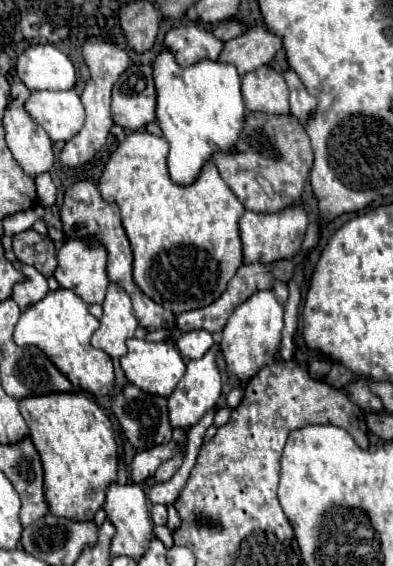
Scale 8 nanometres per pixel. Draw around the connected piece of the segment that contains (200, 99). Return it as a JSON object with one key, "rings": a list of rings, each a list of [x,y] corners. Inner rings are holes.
{"rings":[[[162,50],[154,60],[154,84],[156,84],[156,120],[168,140],[168,171],[176,184],[192,184],[200,174],[206,160],[212,158],[214,150],[228,150],[236,144],[244,122],[244,102],[240,94],[240,74],[236,66],[224,62],[200,60],[190,66],[180,66],[172,50]]]}

